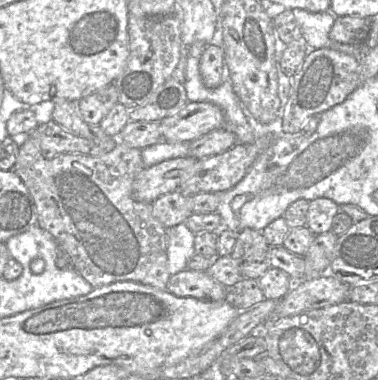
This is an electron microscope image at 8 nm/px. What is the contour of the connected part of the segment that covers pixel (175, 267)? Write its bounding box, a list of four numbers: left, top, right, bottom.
[167,222,196,275]

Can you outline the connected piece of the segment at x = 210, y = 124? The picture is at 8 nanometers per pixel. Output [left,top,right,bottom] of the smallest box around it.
[159,102,224,143]

